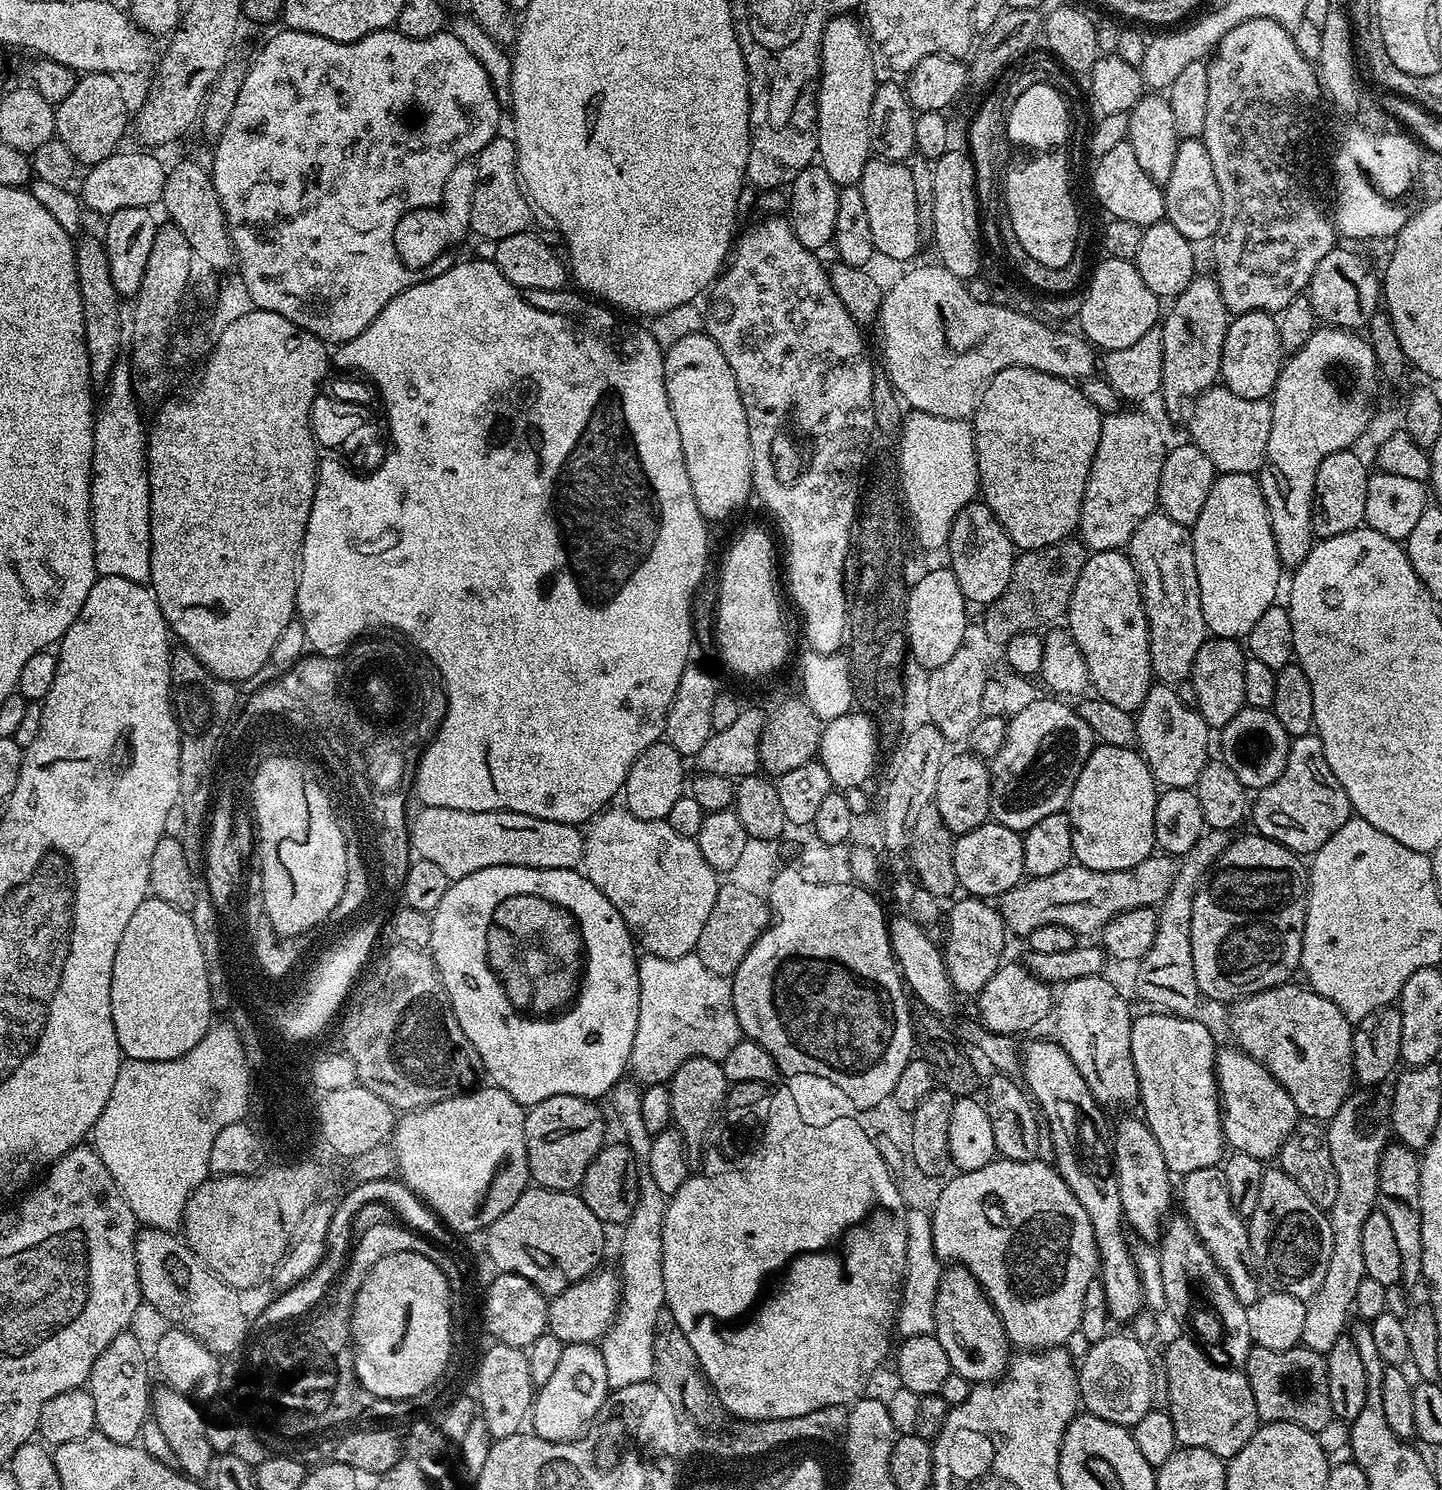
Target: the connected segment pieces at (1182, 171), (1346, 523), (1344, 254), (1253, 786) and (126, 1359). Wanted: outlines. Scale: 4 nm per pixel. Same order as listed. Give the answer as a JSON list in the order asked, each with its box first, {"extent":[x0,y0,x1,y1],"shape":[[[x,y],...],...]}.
[{"extent":[1162,138,1222,242],"shape":[[[1184,138],[1177,143],[1174,170],[1170,170],[1170,178],[1162,187],[1167,223],[1172,224],[1182,238],[1193,242],[1211,241],[1222,218],[1222,190],[1218,190],[1214,162],[1210,162],[1210,154],[1206,154],[1203,139]]]},{"extent":[1312,450,1370,539],"shape":[[[1356,450],[1330,454],[1330,458],[1322,458],[1322,466],[1318,466],[1312,495],[1312,530],[1319,539],[1334,538],[1364,524],[1370,468],[1352,451]]]},{"extent":[1306,246,1382,330],"shape":[[[1337,246],[1318,262],[1318,270],[1310,278],[1306,289],[1308,301],[1321,325],[1333,328],[1360,330],[1382,304],[1382,280],[1356,252]]]},{"extent":[1219,708,1292,790],"shape":[[[1241,708],[1240,712],[1230,718],[1224,728],[1219,729],[1220,752],[1224,764],[1238,774],[1238,782],[1242,782],[1245,790],[1259,790],[1270,786],[1284,773],[1288,761],[1288,751],[1292,740],[1288,731],[1278,722],[1278,718],[1266,708]]]},{"extent":[86,1330,150,1444],"shape":[[[129,1330],[120,1332],[106,1346],[106,1350],[98,1354],[86,1387],[94,1398],[97,1429],[106,1438],[123,1444],[136,1444],[139,1441],[144,1421],[150,1416],[148,1368],[150,1372],[150,1356],[142,1352],[141,1345]]]}]

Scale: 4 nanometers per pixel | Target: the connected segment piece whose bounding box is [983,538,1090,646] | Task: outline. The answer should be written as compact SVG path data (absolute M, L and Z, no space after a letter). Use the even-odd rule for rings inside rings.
M1076 538L1021 551L1012 567L1006 590L1002 590L999 598L983 609L985 634L997 646L1003 646L1012 636L1036 632L1043 624L1048 624L1059 616L1061 619L1068 611L1078 574L1082 574L1082 566L1088 561L1089 555L1088 549Z

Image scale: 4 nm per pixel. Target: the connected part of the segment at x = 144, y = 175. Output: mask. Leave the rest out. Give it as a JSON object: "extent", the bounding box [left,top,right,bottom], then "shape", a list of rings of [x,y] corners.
{"extent":[78,150,166,218],"shape":[[[117,150],[102,162],[91,165],[84,176],[84,185],[78,189],[78,196],[83,207],[90,213],[97,212],[101,218],[113,216],[118,210],[130,210],[130,206],[152,208],[164,198],[166,186],[166,164],[163,164],[148,150],[142,152],[124,152]]]}

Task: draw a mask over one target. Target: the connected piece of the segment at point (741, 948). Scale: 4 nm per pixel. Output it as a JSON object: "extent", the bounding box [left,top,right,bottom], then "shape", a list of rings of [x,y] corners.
{"extent":[694,881,773,977],"shape":[[[725,881],[721,883],[714,907],[702,926],[694,954],[711,973],[731,977],[735,975],[750,946],[765,932],[773,918],[767,897],[753,895]]]}

